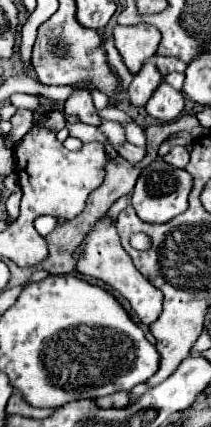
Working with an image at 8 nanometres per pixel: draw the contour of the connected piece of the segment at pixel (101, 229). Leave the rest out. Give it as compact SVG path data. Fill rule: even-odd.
M103 216L97 222L97 226L87 234L87 238L85 238L85 254L77 262L77 270L89 280L107 284L113 292L117 292L121 298L131 302L131 308L135 310L135 314L139 316L139 320L143 324L151 324L151 322L155 322L159 318L161 302L163 302L161 290L153 288L153 284L149 284L149 280L145 280L145 276L141 276L141 272L133 266L129 254L121 246L121 240L119 240L119 234L117 234L113 222L107 216Z

